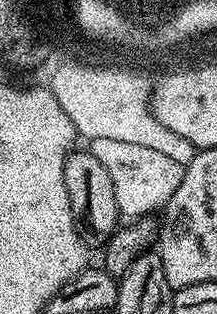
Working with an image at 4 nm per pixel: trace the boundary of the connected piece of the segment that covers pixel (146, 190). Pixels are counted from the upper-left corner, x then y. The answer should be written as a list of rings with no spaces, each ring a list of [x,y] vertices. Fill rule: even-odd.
[[[96,138],[89,141],[88,151],[104,165],[112,178],[116,190],[116,206],[123,217],[146,218],[169,205],[176,186],[180,186],[184,165],[178,158],[168,158],[160,150],[151,150],[149,146],[135,146],[133,142],[119,142],[113,138]]]

